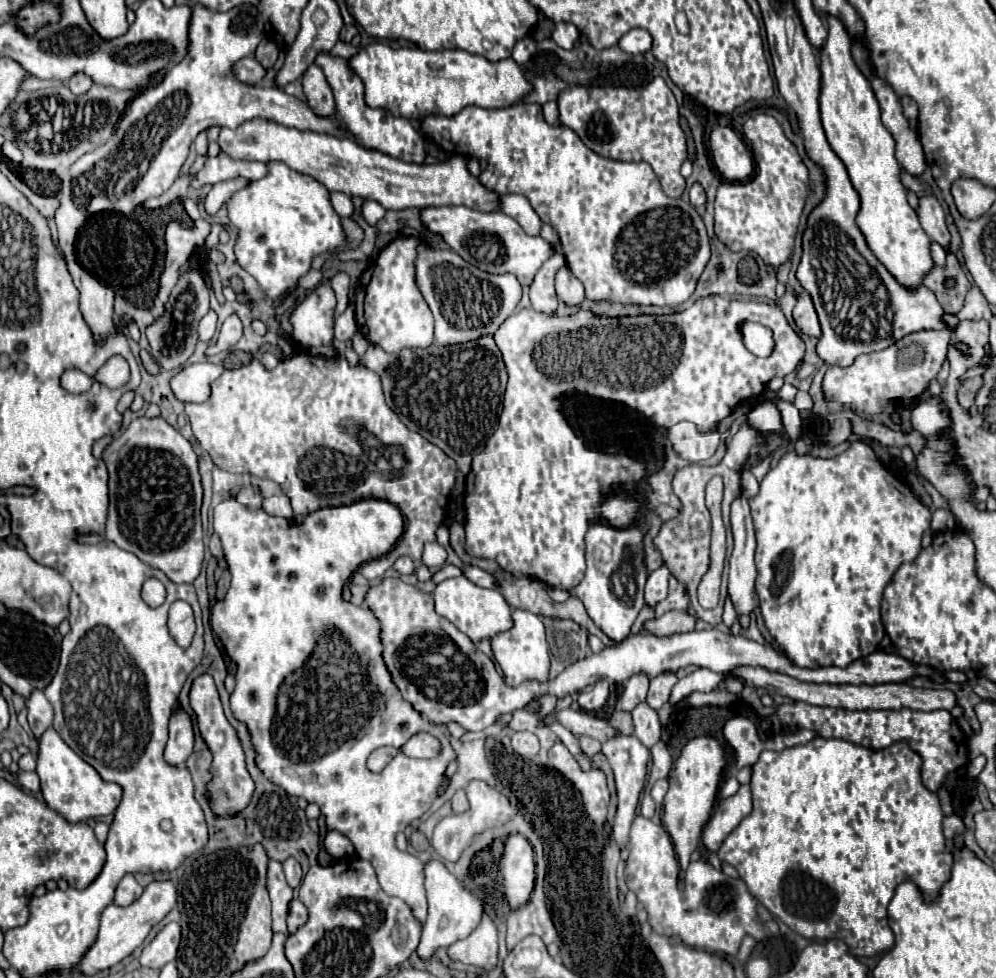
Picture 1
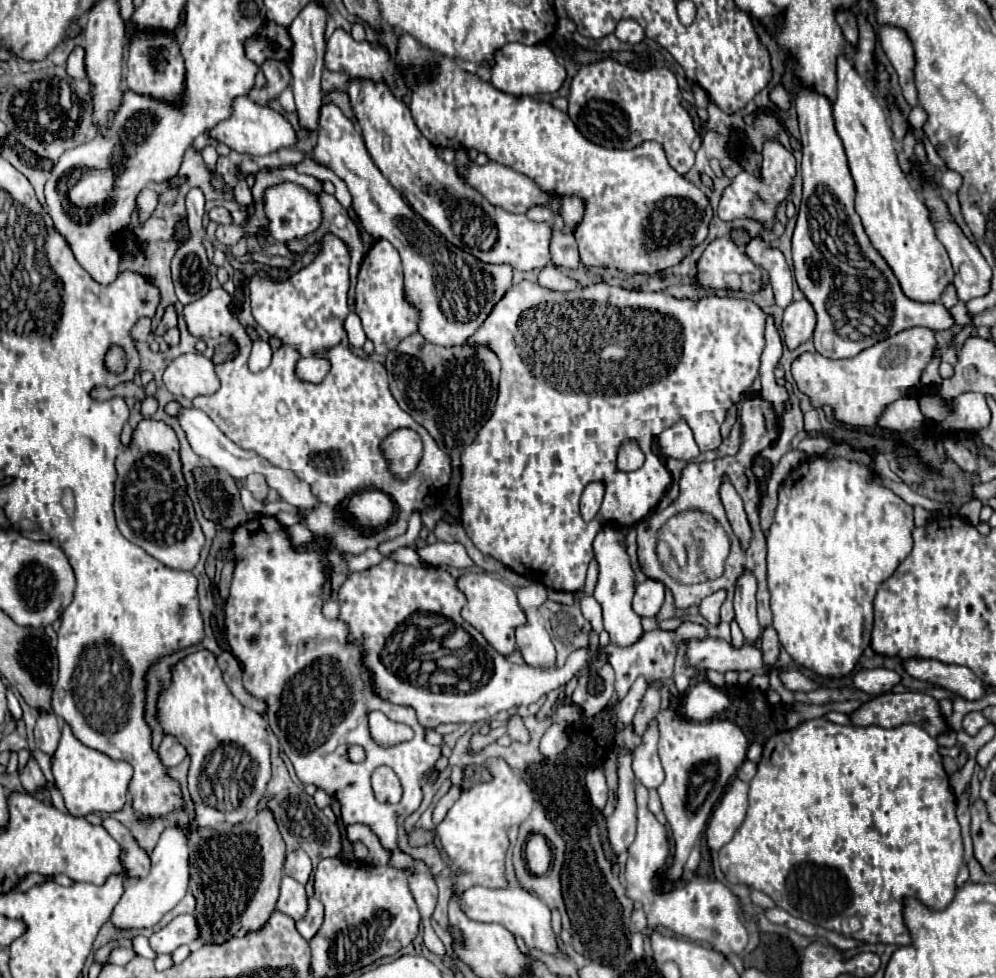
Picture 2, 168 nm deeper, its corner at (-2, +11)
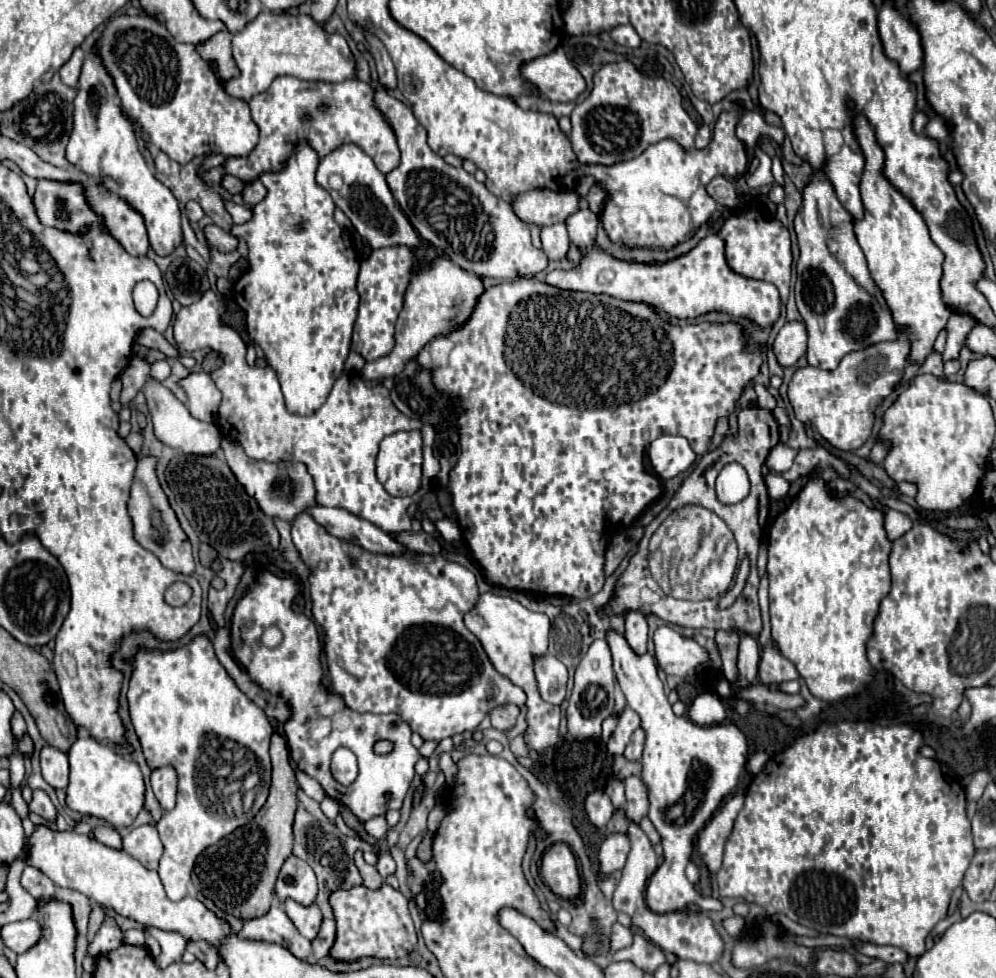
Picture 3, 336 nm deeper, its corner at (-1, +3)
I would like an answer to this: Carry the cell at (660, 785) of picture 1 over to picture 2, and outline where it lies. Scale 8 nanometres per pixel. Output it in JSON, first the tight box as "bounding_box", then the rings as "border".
{"bounding_box":[633,719,663,789],"border":[[[657,719],[649,721],[643,737],[641,737],[641,745],[635,747],[635,755],[633,755],[633,771],[637,775],[637,781],[643,783],[647,789],[651,787],[659,787],[663,783],[663,767],[657,755],[657,741],[659,741],[659,727],[657,727]]]}

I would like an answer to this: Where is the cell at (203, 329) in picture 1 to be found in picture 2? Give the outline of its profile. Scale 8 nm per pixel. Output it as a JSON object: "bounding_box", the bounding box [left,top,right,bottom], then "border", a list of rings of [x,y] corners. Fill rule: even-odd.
{"bounding_box":[183,287,451,555],"border":[[[219,287],[183,309],[183,317],[193,335],[231,335],[239,345],[235,359],[215,367],[221,387],[209,397],[195,397],[191,401],[193,407],[205,411],[239,447],[251,449],[271,465],[289,469],[299,479],[307,481],[311,493],[315,493],[317,505],[297,511],[301,523],[313,533],[333,537],[339,551],[361,555],[367,549],[377,549],[381,543],[403,535],[415,511],[421,513],[437,505],[441,489],[451,479],[451,457],[397,405],[387,385],[385,367],[379,361],[355,357],[347,345],[335,345],[319,353],[331,365],[327,377],[321,383],[309,383],[295,373],[299,351],[291,349],[291,345],[281,345],[273,355],[273,363],[265,371],[253,373],[247,365],[253,343],[245,329],[233,319],[231,303],[233,297]],[[397,429],[413,429],[423,441],[423,457],[407,479],[399,479],[391,473],[389,461],[381,449],[381,443]],[[369,487],[381,489],[395,501],[397,519],[375,533],[363,533],[359,527],[333,527],[347,497]]]}

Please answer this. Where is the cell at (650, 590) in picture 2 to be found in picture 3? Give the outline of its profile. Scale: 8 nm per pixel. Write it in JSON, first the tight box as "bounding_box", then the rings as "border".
{"bounding_box":[624,613,648,653],"border":[[[628,613],[626,615],[626,631],[624,637],[628,645],[634,649],[634,653],[646,653],[646,639],[648,639],[648,625],[646,615],[642,613]]]}

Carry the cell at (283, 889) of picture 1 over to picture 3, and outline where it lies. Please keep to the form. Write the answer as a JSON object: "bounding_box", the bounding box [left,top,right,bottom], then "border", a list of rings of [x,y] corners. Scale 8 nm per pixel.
{"bounding_box":[284,899,322,941],"border":[[[288,899],[284,903],[284,909],[288,913],[288,917],[292,919],[292,923],[296,925],[296,929],[308,939],[312,941],[318,935],[318,925],[322,925],[322,911],[316,905],[300,905],[292,899]]]}

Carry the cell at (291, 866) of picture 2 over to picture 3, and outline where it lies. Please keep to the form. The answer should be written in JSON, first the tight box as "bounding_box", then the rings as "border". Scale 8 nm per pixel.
{"bounding_box":[274,855,316,905],"border":[[[290,855],[282,865],[278,881],[274,885],[274,897],[278,899],[278,903],[284,905],[286,899],[294,899],[300,905],[312,905],[316,893],[316,875],[310,869],[310,865]]]}

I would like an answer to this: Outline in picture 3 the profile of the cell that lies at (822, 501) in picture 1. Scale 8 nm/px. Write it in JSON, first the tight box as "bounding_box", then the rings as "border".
{"bounding_box":[768,479,892,701],"border":[[[822,479],[806,483],[792,505],[778,515],[768,539],[768,577],[770,577],[770,617],[772,639],[780,645],[786,659],[796,663],[810,693],[824,701],[858,695],[872,681],[872,665],[866,659],[866,641],[878,605],[890,593],[890,555],[892,543],[886,539],[884,513],[870,509],[854,497],[836,499],[828,495]]]}

